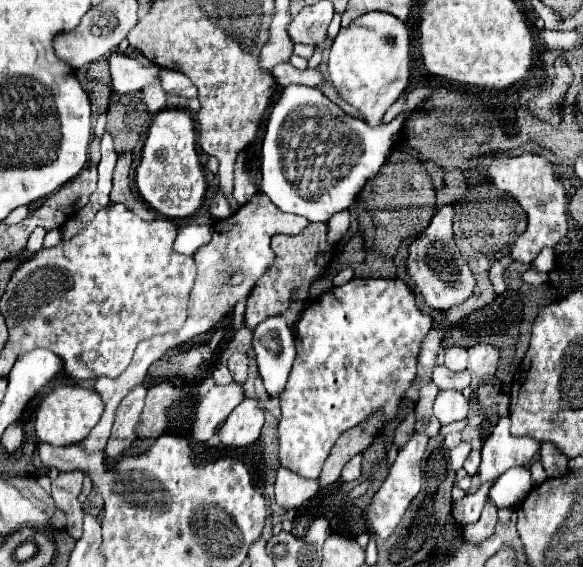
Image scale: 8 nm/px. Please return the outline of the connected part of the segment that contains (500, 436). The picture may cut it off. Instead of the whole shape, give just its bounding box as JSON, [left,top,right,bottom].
[478,418,539,484]

